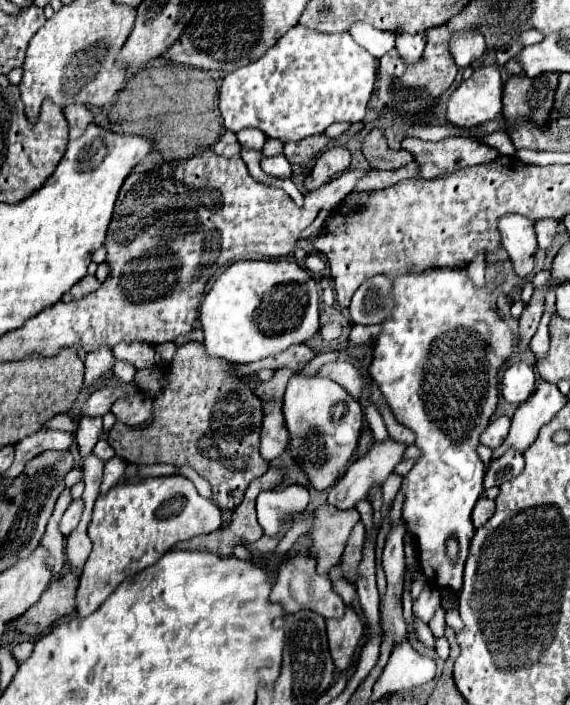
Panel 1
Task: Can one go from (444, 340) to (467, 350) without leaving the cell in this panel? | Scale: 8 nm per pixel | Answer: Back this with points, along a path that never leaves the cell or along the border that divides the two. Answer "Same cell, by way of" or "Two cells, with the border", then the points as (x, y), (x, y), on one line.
Same cell, by way of (456, 343)

